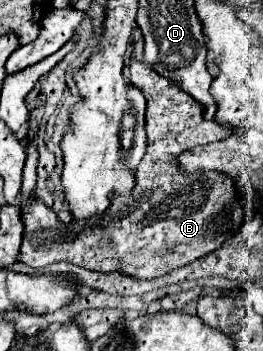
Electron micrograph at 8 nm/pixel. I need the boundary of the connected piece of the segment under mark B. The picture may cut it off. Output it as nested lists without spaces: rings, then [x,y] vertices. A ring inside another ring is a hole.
[[[132,62],[130,64],[130,82],[144,92],[144,98],[148,102],[146,108],[146,136],[148,136],[148,148],[134,172],[134,188],[124,196],[112,196],[110,208],[102,216],[92,216],[90,220],[72,220],[72,222],[60,222],[58,214],[48,208],[44,202],[36,200],[34,188],[36,188],[36,168],[38,168],[38,150],[36,144],[26,138],[26,150],[28,158],[24,164],[24,178],[22,178],[22,220],[24,220],[24,240],[18,254],[18,260],[32,268],[44,268],[54,262],[72,262],[76,266],[96,270],[96,272],[120,272],[128,274],[132,278],[156,278],[162,276],[178,266],[186,266],[214,250],[218,250],[226,240],[236,236],[240,228],[246,224],[246,208],[242,206],[242,200],[236,192],[236,184],[230,176],[222,172],[190,172],[182,174],[178,166],[178,156],[186,150],[192,150],[200,144],[212,144],[218,140],[226,140],[230,136],[230,128],[204,118],[204,106],[198,104],[192,96],[182,92],[178,84],[172,80],[166,80],[164,76],[158,76],[148,64],[144,62]]]

